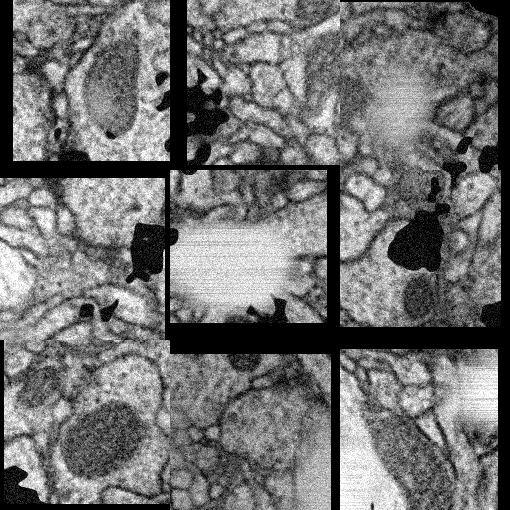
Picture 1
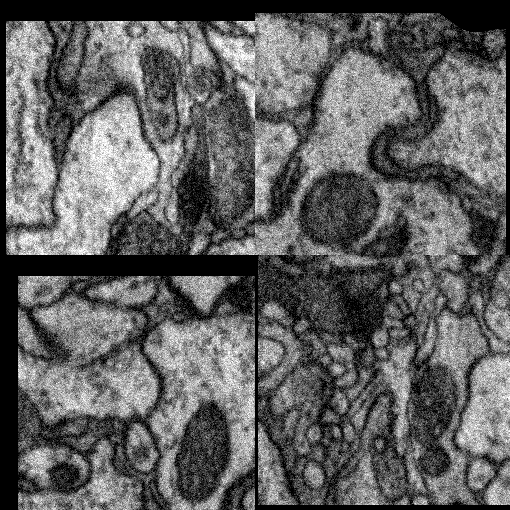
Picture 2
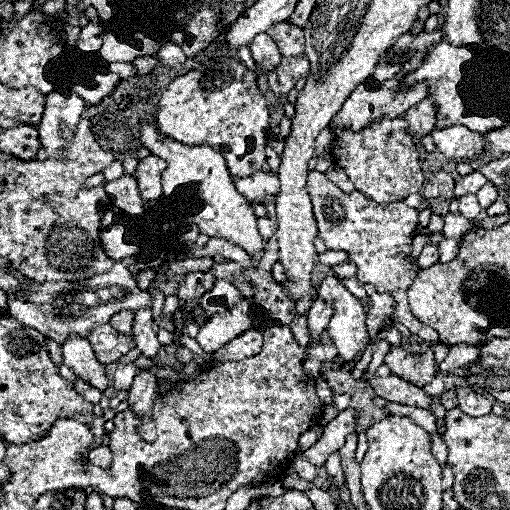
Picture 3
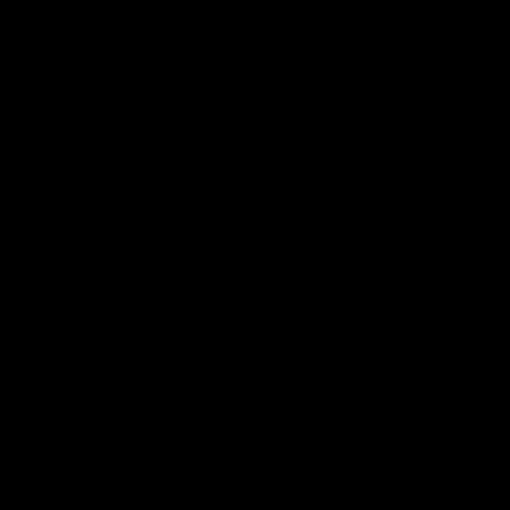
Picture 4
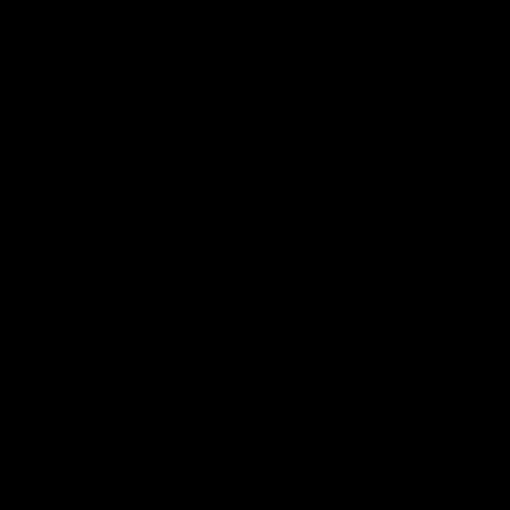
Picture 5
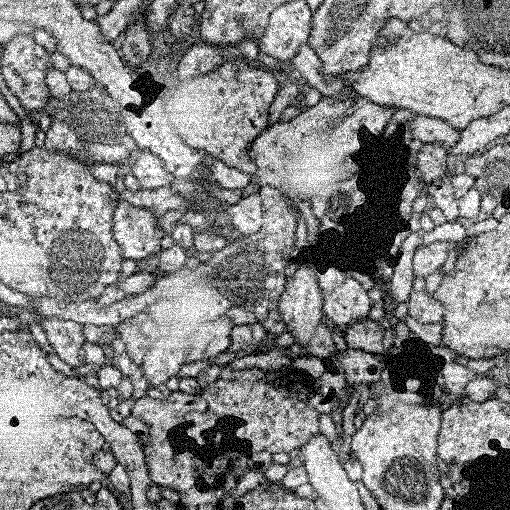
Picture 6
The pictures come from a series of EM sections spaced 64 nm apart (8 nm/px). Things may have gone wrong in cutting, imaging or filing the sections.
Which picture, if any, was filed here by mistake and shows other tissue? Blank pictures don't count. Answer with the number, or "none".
2

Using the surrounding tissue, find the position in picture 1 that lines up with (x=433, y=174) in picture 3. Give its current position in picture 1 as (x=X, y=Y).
(x=225, y=463)

